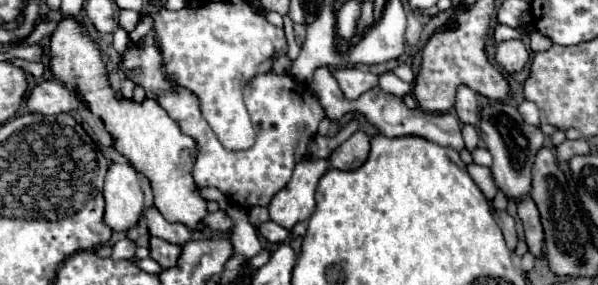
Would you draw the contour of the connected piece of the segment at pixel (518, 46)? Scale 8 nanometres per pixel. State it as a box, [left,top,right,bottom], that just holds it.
[495,40,529,74]

